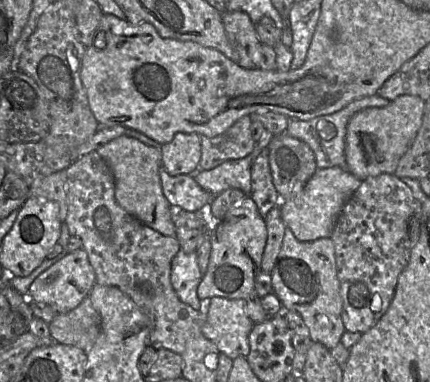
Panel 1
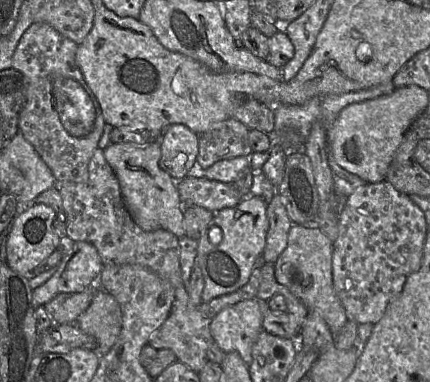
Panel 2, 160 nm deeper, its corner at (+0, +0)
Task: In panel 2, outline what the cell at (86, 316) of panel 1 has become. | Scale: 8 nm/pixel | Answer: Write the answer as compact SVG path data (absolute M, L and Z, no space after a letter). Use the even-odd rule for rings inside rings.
M98 289L90 305L77 318L76 326L92 336L97 346L95 352L102 356L114 345L122 328L122 312L116 299L106 291Z

